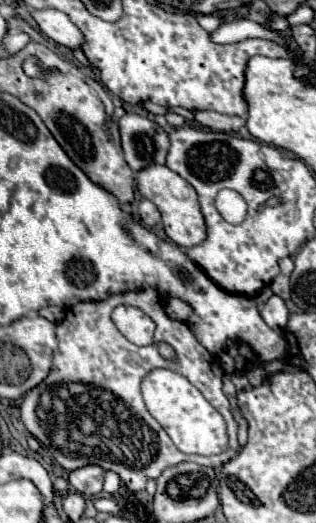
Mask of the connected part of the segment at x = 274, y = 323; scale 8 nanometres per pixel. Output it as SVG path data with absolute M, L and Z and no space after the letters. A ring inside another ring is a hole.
M272 296L262 308L260 308L260 316L262 320L276 332L284 332L284 328L288 326L288 308L284 304L282 298Z

